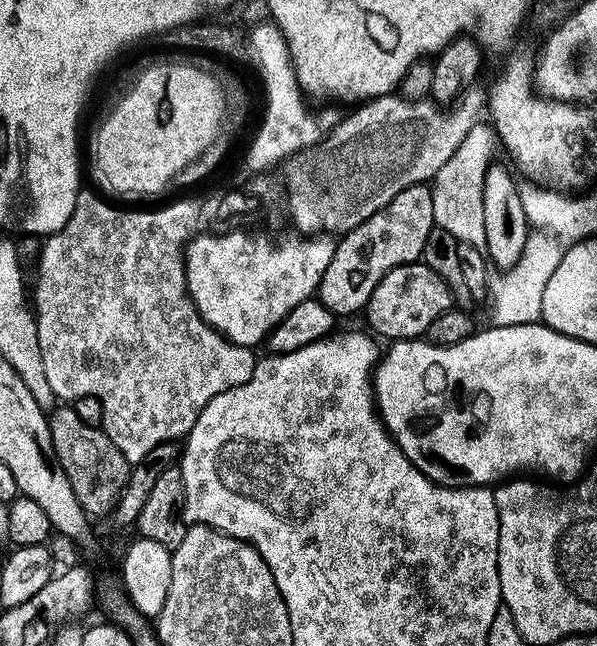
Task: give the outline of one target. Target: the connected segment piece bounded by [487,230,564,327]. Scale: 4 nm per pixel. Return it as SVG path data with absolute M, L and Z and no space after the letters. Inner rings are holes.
M534 230L525 240L519 258L512 267L487 277L487 293L492 298L489 323L493 327L537 323L541 316L542 293L563 256L563 245L552 233Z

